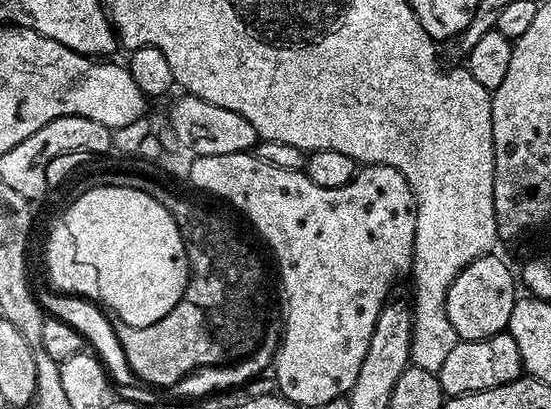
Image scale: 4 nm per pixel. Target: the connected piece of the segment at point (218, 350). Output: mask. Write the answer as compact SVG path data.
M185 300L162 315L158 323L150 323L150 327L134 327L119 315L113 316L111 323L122 351L126 351L126 363L130 363L133 374L148 385L171 387L196 369L219 366L225 360L226 345L214 336L209 314Z

